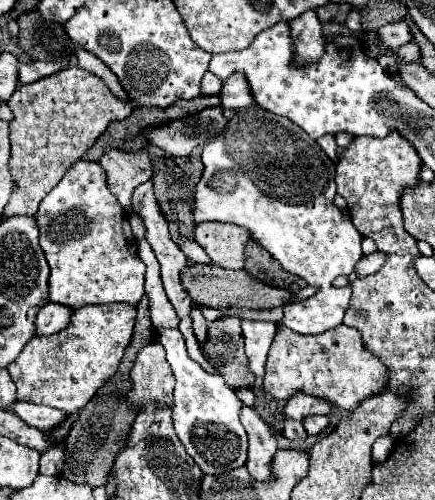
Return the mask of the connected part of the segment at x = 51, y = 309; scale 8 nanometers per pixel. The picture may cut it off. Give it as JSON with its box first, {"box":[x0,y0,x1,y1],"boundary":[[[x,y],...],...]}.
{"box":[36,303,72,335],"boundary":[[[46,303],[36,315],[36,335],[50,335],[60,331],[70,323],[70,315],[72,309],[56,303]]]}

